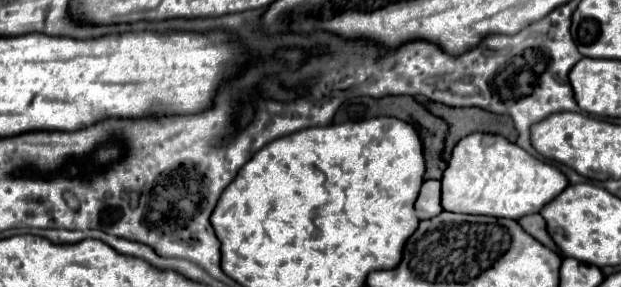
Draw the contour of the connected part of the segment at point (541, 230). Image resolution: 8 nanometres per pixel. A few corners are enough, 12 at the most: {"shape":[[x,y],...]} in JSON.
{"shape":[[540,213],[518,219],[528,235],[560,253],[552,243]]}

